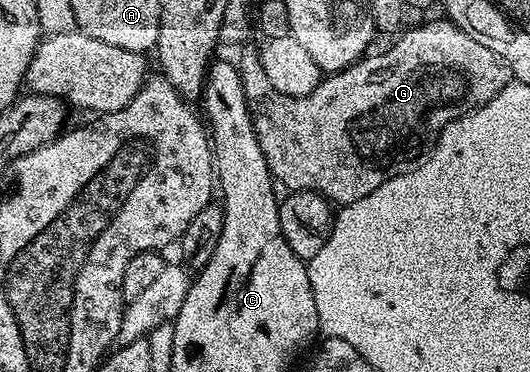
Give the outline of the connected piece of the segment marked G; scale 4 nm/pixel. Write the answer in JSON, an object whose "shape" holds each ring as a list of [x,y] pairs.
{"shape":[[[440,16],[436,22],[425,23],[424,26],[415,26],[412,30],[410,28],[404,29],[394,39],[394,42],[395,46],[389,47],[388,50],[383,50],[380,54],[368,53],[352,63],[351,66],[345,67],[338,73],[332,73],[326,79],[325,88],[309,92],[309,96],[285,96],[285,92],[277,92],[277,88],[273,88],[269,76],[265,76],[265,68],[261,64],[259,54],[247,49],[242,51],[244,54],[237,58],[237,65],[241,84],[245,90],[247,107],[253,120],[253,128],[257,132],[257,144],[261,144],[261,152],[265,156],[267,167],[271,169],[271,177],[280,187],[287,186],[288,191],[317,192],[332,204],[338,204],[340,207],[348,206],[351,202],[361,200],[361,196],[369,196],[369,192],[381,188],[381,184],[385,184],[393,176],[402,174],[412,164],[418,163],[439,141],[439,133],[450,122],[457,120],[462,114],[468,114],[470,110],[476,110],[478,106],[484,106],[489,100],[493,100],[493,96],[497,96],[505,87],[510,86],[513,81],[511,68],[503,59],[497,57],[489,48],[485,48],[485,44],[477,44],[477,40],[473,40],[473,36],[469,36],[469,32],[457,28],[455,22],[443,16]]]}

